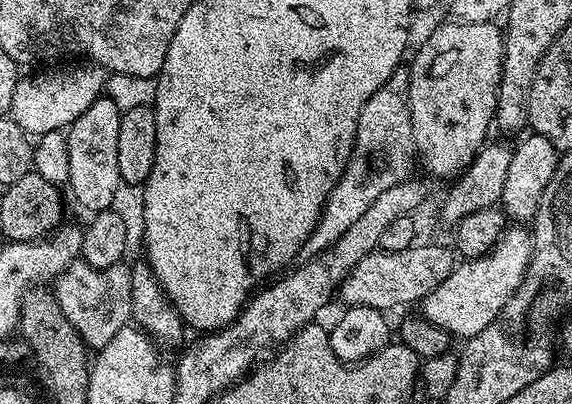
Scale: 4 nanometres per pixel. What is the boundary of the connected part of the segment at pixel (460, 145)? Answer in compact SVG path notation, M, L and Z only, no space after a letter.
M449 19L446 25L441 25L421 46L417 49L417 54L408 62L407 70L410 79L409 107L411 127L414 133L414 143L416 145L416 156L419 161L426 165L431 172L437 177L449 177L448 179L456 178L458 175L465 172L465 169L473 162L473 157L481 149L481 146L486 144L489 133L489 125L494 124L495 114L497 112L497 92L499 91L499 83L501 82L501 54L505 52L505 42L503 33L500 28L496 29L496 24L493 21L471 21L462 23L456 19Z

